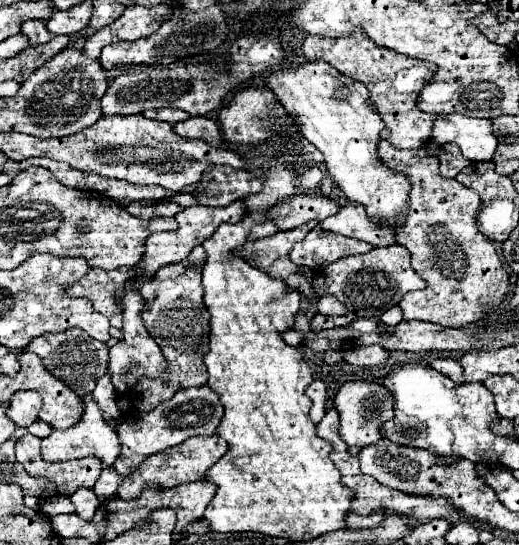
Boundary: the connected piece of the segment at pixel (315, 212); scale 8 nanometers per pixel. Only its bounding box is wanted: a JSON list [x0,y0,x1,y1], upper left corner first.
[266,193,340,231]

